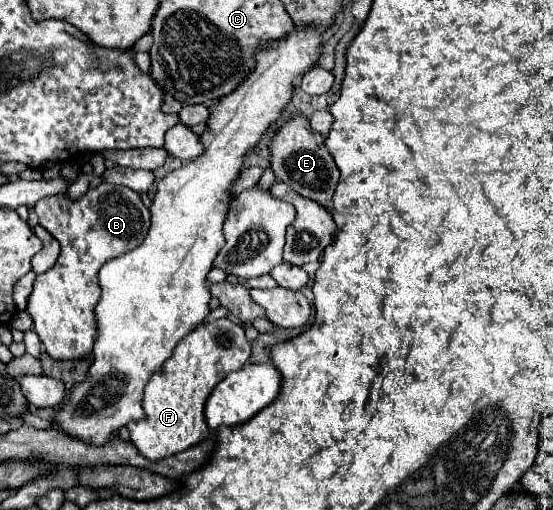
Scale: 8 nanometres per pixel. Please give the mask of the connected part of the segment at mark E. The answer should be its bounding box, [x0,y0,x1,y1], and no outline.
[271,116,339,210]

